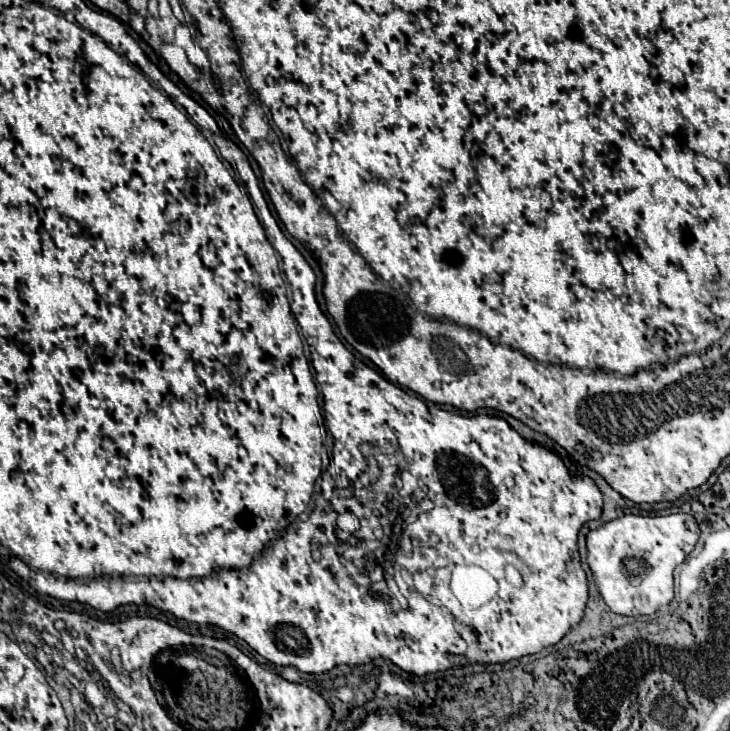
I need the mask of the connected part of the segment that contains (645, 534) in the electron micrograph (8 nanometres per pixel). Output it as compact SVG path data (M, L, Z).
M682 512L666 516L624 514L590 530L586 536L588 564L610 610L624 616L648 616L668 606L674 598L672 572L694 550L698 536L696 518Z

